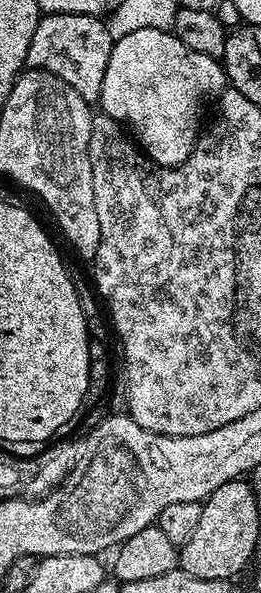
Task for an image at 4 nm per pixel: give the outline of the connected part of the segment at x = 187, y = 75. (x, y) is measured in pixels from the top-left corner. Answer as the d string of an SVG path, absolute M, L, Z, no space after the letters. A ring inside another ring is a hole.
M120 43L112 46L110 63L106 63L106 75L102 79L99 108L104 108L101 109L103 116L113 117L121 126L127 127L131 136L138 142L139 148L156 164L179 167L184 164L196 146L196 138L200 136L202 122L205 120L204 112L207 109L209 112L210 106L226 88L224 66L217 58L199 55L124 57L124 47Z

